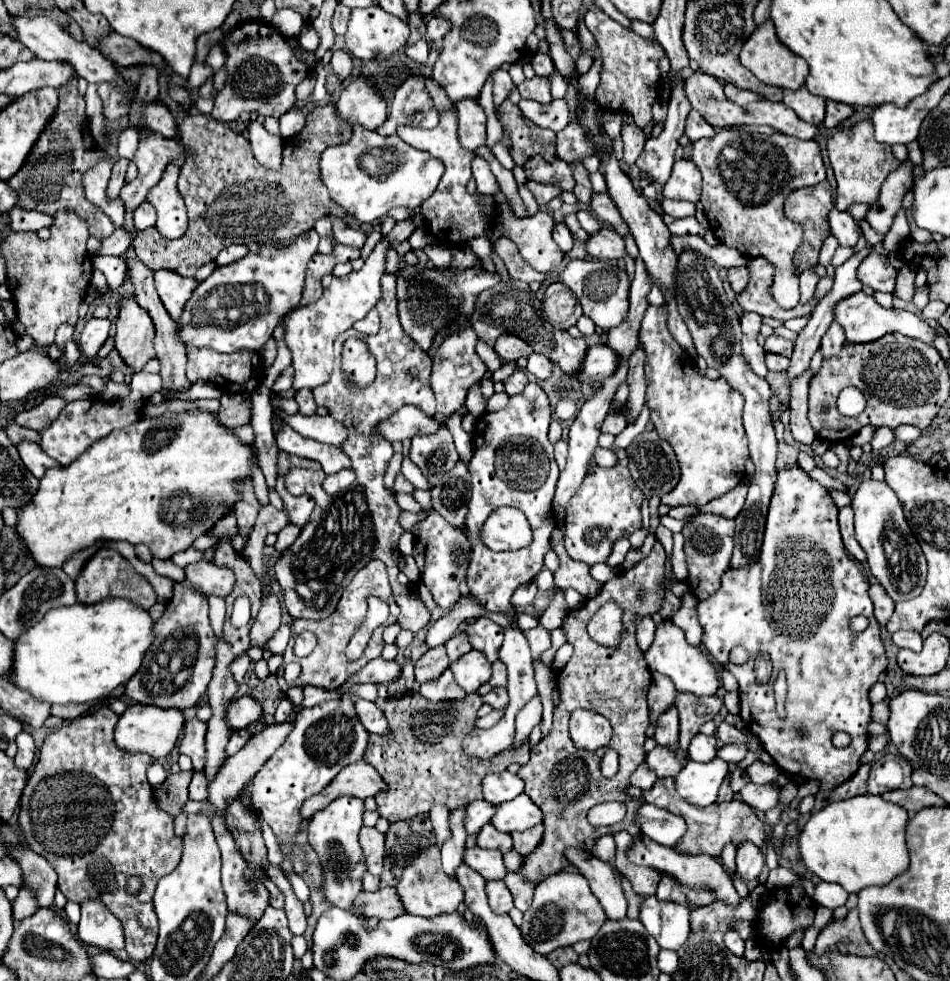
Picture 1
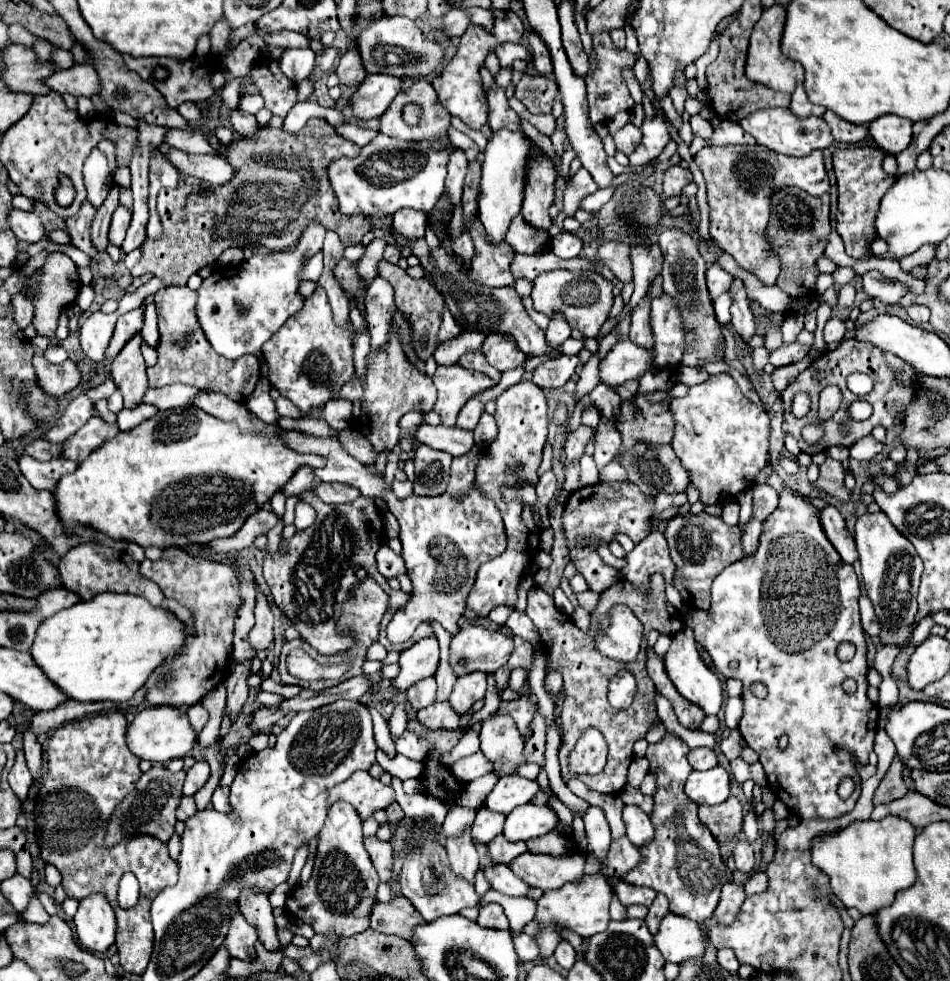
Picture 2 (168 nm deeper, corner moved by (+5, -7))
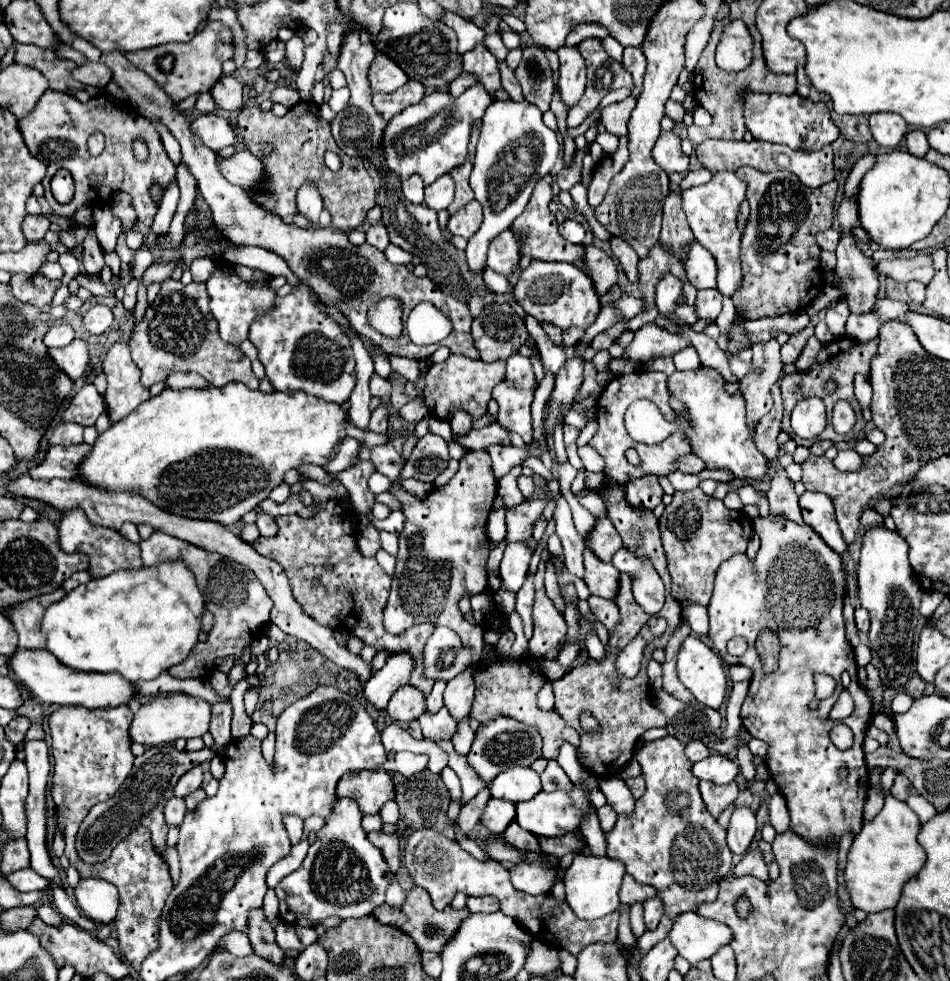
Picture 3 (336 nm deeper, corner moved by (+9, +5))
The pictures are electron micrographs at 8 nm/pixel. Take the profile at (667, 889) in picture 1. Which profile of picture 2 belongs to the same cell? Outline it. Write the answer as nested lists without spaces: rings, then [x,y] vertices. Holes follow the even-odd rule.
[[[656,894],[654,902],[652,902],[652,906],[650,906],[650,912],[648,912],[648,916],[646,916],[646,924],[648,924],[648,930],[650,930],[652,934],[656,932],[660,920],[662,920],[666,914],[668,914],[668,900],[666,900],[666,896]]]

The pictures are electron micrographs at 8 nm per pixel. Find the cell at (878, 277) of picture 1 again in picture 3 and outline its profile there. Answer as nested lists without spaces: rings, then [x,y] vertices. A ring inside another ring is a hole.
[[[918,254],[910,260],[882,260],[878,264],[878,272],[886,274],[898,282],[910,282],[910,280],[918,280],[928,284],[934,278],[934,262],[930,254]]]

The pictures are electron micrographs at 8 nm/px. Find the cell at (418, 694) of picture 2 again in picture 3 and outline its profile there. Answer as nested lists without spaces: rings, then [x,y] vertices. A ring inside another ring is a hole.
[[[406,684],[398,688],[396,694],[390,698],[386,714],[394,722],[412,722],[412,720],[418,720],[424,708],[426,708],[426,698],[422,696],[422,692]]]

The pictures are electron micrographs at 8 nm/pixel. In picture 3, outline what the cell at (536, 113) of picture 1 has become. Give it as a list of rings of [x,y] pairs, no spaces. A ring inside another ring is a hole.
[[[502,60],[502,62],[498,62],[498,68],[500,68],[500,78],[502,78],[502,88],[510,94],[510,98],[512,98],[512,100],[522,102],[522,100],[524,100],[524,96],[522,96],[522,88],[520,88],[520,84],[518,84],[518,80],[516,80],[514,72],[506,66],[506,62],[504,62],[504,60]]]

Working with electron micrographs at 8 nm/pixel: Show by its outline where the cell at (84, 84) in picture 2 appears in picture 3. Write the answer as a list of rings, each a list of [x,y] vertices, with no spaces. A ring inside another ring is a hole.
[[[86,62],[84,66],[78,66],[74,70],[74,78],[86,86],[96,86],[96,88],[104,88],[110,80],[112,80],[112,72],[106,64],[102,62]]]

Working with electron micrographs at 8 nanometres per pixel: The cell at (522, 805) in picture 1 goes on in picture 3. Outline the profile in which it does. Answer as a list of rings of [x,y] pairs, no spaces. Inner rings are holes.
[[[574,784],[572,790],[554,790],[540,792],[532,800],[516,804],[516,822],[536,836],[564,836],[566,832],[576,832],[582,824],[582,816],[588,816],[592,810],[590,790],[584,784]]]

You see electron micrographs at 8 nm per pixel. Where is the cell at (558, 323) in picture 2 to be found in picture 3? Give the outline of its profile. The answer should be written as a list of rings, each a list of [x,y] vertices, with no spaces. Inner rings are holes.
[[[456,412],[454,418],[450,420],[450,426],[452,426],[452,436],[462,436],[462,432],[470,432],[472,418],[466,416],[466,412]]]

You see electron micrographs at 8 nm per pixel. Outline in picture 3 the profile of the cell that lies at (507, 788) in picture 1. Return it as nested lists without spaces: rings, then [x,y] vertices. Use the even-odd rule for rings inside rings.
[[[514,766],[508,772],[502,772],[492,782],[492,798],[502,798],[510,802],[524,802],[534,798],[542,786],[540,776],[526,766]]]

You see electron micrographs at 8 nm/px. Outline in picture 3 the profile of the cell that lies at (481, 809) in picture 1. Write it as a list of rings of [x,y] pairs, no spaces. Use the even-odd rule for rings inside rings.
[[[492,798],[484,810],[482,824],[494,834],[502,834],[506,830],[506,824],[514,820],[514,808],[516,804],[510,804],[508,800]]]

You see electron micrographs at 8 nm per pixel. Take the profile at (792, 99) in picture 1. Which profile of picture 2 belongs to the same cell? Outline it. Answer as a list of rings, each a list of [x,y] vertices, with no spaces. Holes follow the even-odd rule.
[[[798,84],[796,90],[794,90],[794,94],[792,94],[790,112],[794,112],[794,116],[798,116],[798,118],[806,118],[806,116],[822,116],[822,114],[814,114],[814,104],[810,104],[810,100],[806,98],[806,92],[804,92],[802,84]]]

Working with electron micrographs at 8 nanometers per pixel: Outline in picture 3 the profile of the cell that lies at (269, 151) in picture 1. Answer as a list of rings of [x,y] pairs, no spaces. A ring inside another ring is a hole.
[[[222,76],[218,84],[214,84],[210,94],[218,102],[218,106],[228,112],[242,108],[242,84],[234,76]]]

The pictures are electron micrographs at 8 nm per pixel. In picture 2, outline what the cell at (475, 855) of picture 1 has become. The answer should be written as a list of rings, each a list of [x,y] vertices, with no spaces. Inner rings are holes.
[[[492,864],[482,868],[482,872],[490,882],[492,890],[498,890],[508,896],[526,896],[528,892],[528,884],[522,882],[518,876],[514,876],[506,864]]]

